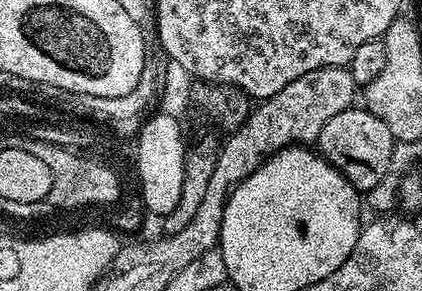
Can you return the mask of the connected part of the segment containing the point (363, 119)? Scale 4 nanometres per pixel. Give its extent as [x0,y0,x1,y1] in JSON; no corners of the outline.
[318,106,397,194]

